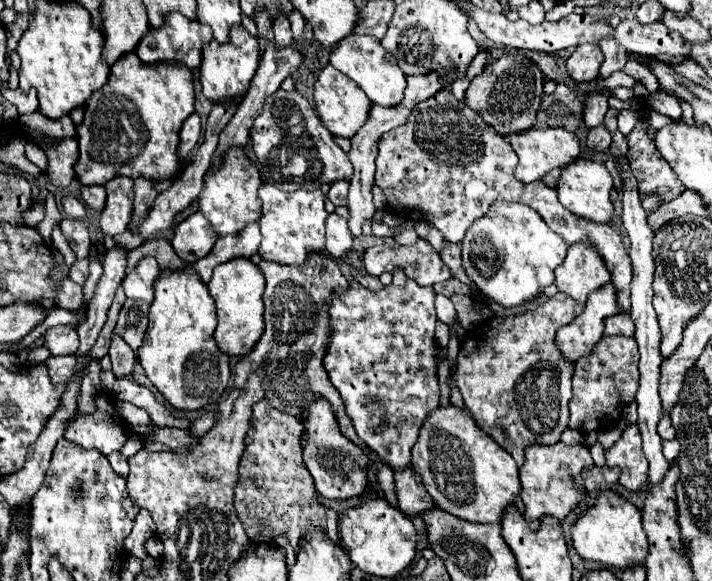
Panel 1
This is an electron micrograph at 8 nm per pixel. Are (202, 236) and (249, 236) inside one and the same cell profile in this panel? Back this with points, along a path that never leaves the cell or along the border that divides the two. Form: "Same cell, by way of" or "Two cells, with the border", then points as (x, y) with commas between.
Two cells, with the border (193, 265), (201, 260), (201, 258), (209, 255), (209, 252), (211, 252), (220, 237)

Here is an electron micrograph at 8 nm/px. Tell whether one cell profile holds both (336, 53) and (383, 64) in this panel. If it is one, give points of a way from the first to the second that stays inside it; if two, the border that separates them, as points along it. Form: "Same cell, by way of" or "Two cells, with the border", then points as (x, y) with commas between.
Same cell, by way of (366, 67), (375, 74)

